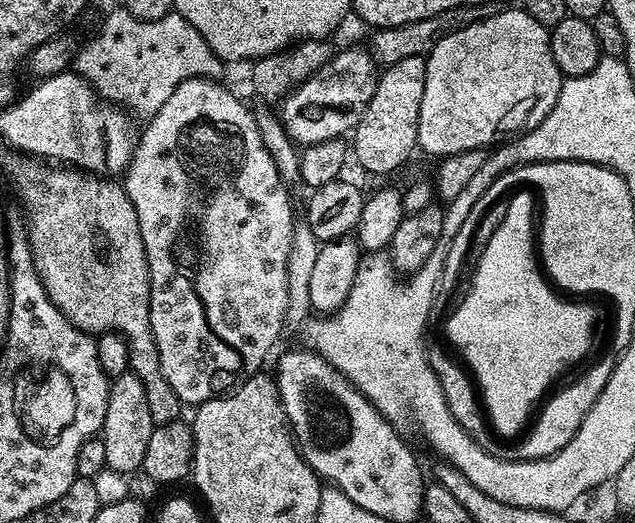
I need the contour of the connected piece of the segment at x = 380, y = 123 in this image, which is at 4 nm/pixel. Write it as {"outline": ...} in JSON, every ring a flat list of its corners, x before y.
{"outline":[[409,56,405,60,397,60,397,64,386,67,378,75,375,91,360,116,359,123,355,126,355,150,353,146,353,158,356,158,371,174,391,174,411,153,416,153,419,145,419,117,421,116,421,96,425,96,425,72,427,71,427,59,424,56]]}

